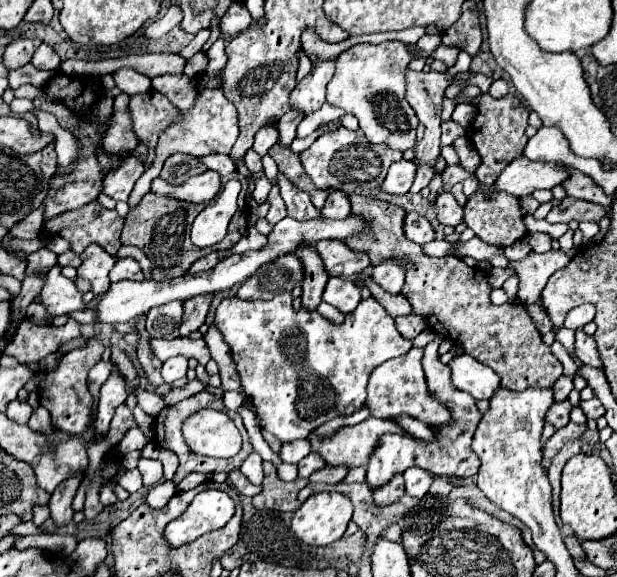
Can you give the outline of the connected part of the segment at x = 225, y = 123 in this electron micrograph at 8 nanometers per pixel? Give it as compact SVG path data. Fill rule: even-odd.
M220 38L208 50L208 68L204 70L204 74L200 76L200 80L196 80L198 96L196 96L194 106L190 110L180 112L180 120L178 122L170 122L170 126L164 132L160 132L159 141L155 149L156 157L154 158L154 162L138 178L138 182L136 182L132 194L130 194L130 200L128 200L130 206L126 202L118 202L116 204L116 212L122 218L126 218L128 212L130 212L130 208L136 208L140 204L142 196L146 192L150 192L152 180L160 176L160 170L162 170L166 158L170 158L172 154L182 152L182 154L192 154L192 156L202 158L202 156L208 156L208 154L214 154L214 152L224 152L226 154L226 152L232 150L232 146L234 146L240 130L238 130L238 112L236 112L234 104L228 102L226 96L224 96L224 92L222 92L222 78L220 78L220 74L222 74L222 70L226 66L226 60L228 58L224 54L224 38Z

